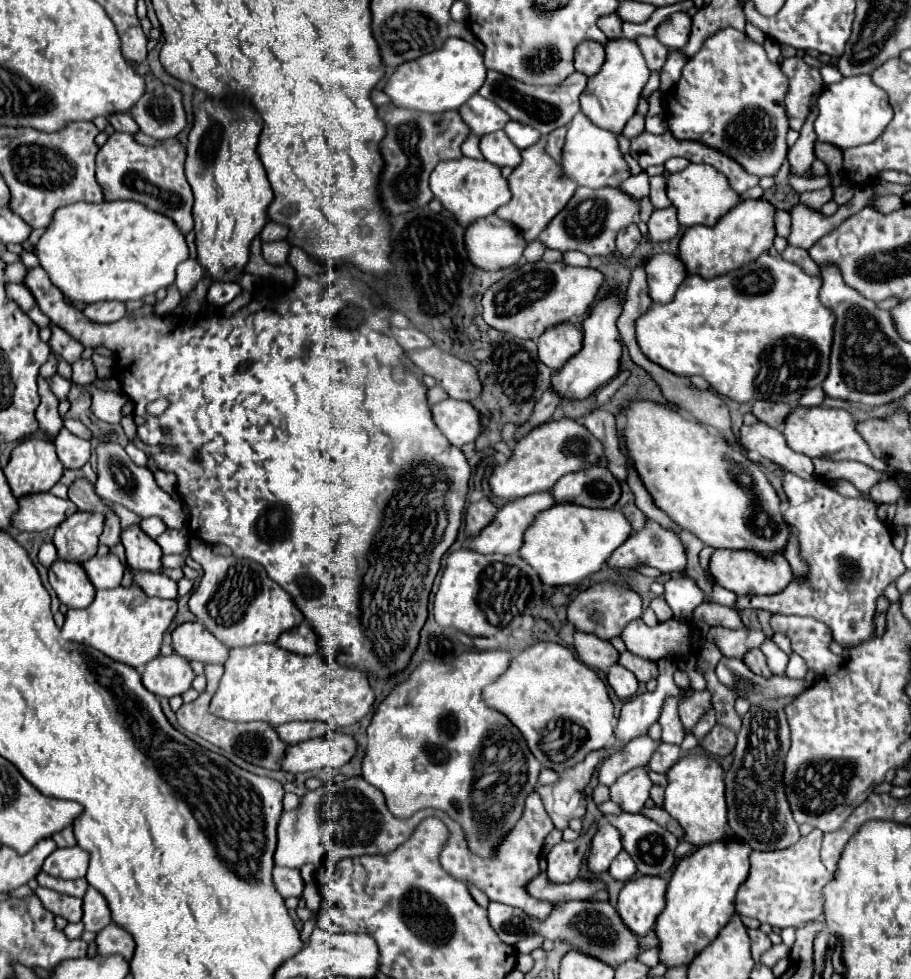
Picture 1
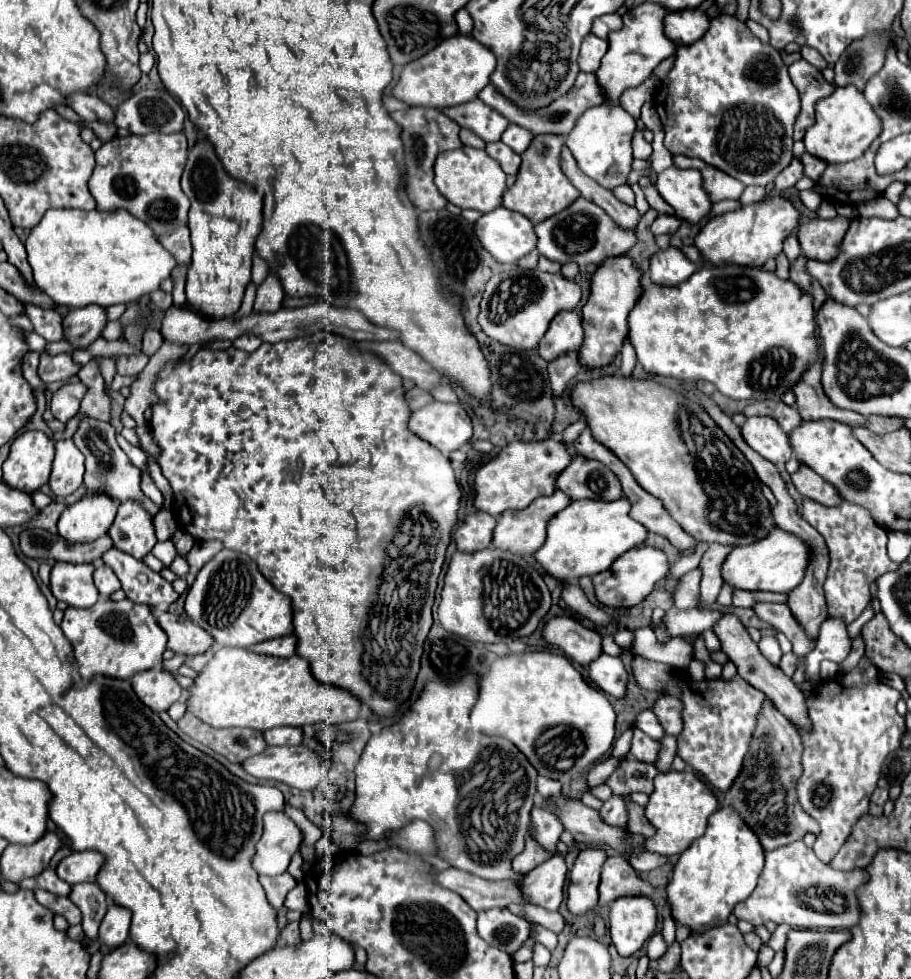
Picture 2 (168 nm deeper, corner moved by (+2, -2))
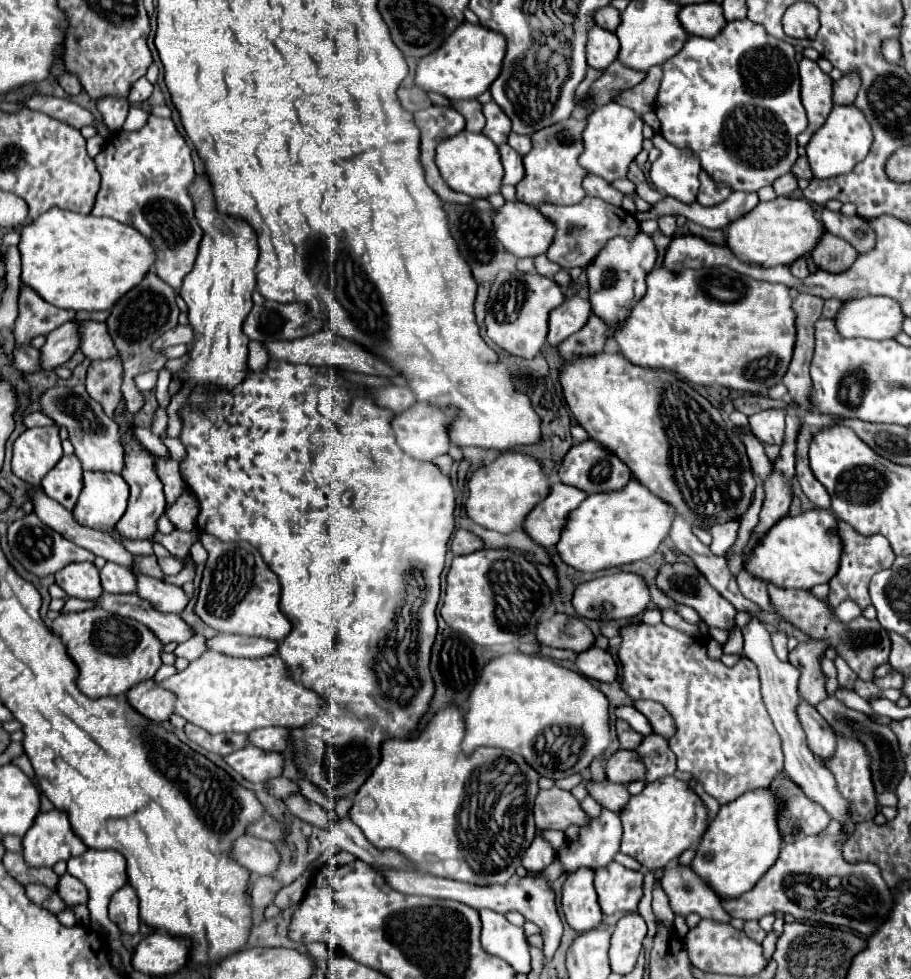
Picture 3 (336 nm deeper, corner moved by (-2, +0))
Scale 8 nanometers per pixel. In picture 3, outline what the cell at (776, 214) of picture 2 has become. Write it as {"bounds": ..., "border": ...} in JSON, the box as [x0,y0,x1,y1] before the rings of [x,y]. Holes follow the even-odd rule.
{"bounds":[726,196,824,268],"border":[[[778,196],[770,202],[760,202],[754,210],[730,222],[726,228],[726,246],[738,260],[746,264],[770,268],[790,264],[796,260],[796,256],[810,254],[822,232],[824,226],[814,218],[814,210],[806,200]]]}

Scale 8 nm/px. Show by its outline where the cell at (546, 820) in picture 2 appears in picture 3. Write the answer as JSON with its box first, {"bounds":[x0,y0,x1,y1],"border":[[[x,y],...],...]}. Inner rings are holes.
{"bounds":[522,830,556,874],"border":[[[538,830],[536,832],[536,838],[534,842],[530,844],[530,848],[526,850],[524,858],[522,858],[522,864],[526,866],[528,872],[536,874],[536,872],[542,872],[556,856],[556,850],[552,848],[552,844],[542,836],[544,830]]]}

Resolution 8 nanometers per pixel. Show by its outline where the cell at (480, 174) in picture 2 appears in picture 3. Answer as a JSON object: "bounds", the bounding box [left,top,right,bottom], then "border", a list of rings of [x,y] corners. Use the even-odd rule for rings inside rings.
{"bounds":[436,132,504,198],"border":[[[460,132],[454,138],[446,138],[440,142],[436,150],[436,166],[444,178],[444,182],[470,198],[490,198],[492,194],[498,194],[502,188],[504,168],[500,162],[498,148],[484,136],[484,134],[470,134]]]}

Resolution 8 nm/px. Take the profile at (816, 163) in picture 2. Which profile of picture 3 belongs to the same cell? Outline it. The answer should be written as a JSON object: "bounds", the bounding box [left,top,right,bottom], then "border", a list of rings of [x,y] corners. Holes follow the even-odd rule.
{"bounds":[792,156,812,180],"border":[[[800,156],[800,158],[796,160],[796,164],[794,164],[794,168],[792,168],[792,170],[796,172],[796,176],[798,176],[798,178],[806,178],[806,180],[810,180],[810,178],[812,178],[812,170],[810,170],[810,164],[808,164],[806,156]]]}

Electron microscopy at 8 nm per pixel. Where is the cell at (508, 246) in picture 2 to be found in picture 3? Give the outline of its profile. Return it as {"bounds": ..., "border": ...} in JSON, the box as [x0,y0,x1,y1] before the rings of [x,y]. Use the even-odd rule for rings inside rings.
{"bounds":[492,202,554,258],"border":[[[506,202],[492,214],[494,234],[516,258],[544,254],[554,238],[554,226],[528,204]]]}

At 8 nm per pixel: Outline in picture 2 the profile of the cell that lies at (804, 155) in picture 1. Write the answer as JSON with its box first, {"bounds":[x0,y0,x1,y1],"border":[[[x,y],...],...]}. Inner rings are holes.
{"bounds":[774,158,802,190],"border":[[[794,158],[790,162],[788,168],[782,170],[782,174],[778,174],[778,178],[774,180],[774,188],[776,190],[786,190],[786,188],[792,188],[800,178],[802,178],[802,162],[798,158]]]}

